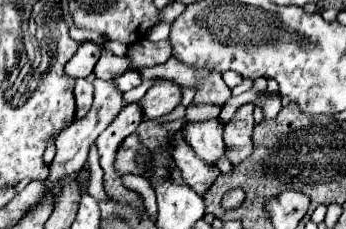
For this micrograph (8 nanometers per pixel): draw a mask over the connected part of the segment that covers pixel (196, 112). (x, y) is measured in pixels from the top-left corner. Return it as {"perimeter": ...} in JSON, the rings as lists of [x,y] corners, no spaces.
{"perimeter":[[[191,104],[186,109],[185,118],[187,121],[202,121],[217,118],[221,112],[221,107],[214,104]]]}

